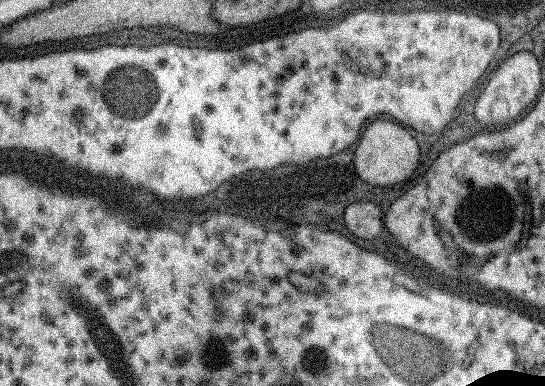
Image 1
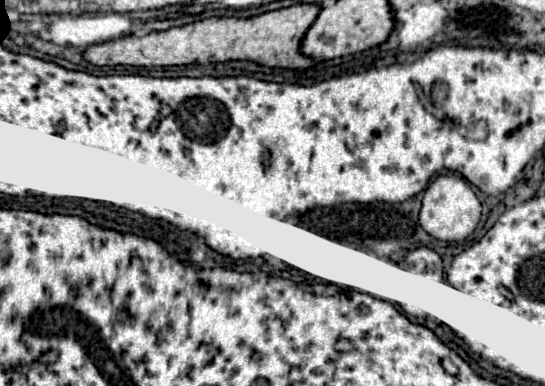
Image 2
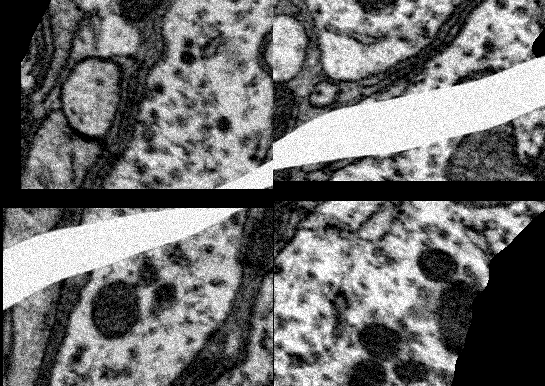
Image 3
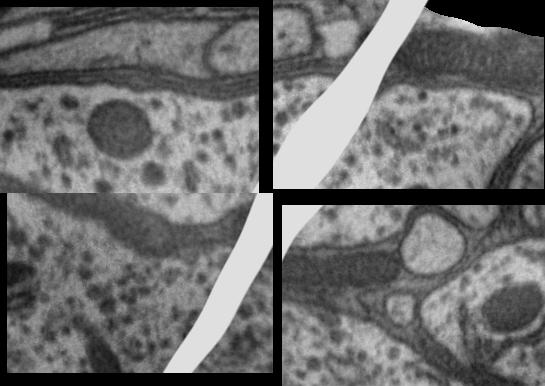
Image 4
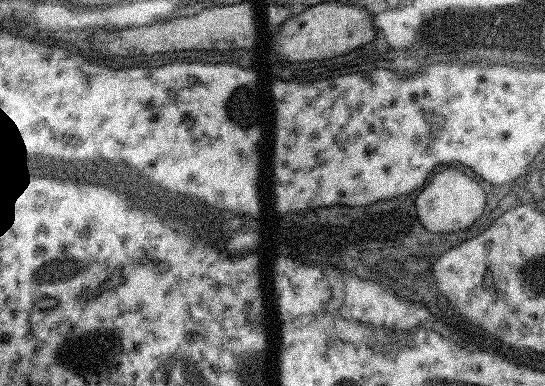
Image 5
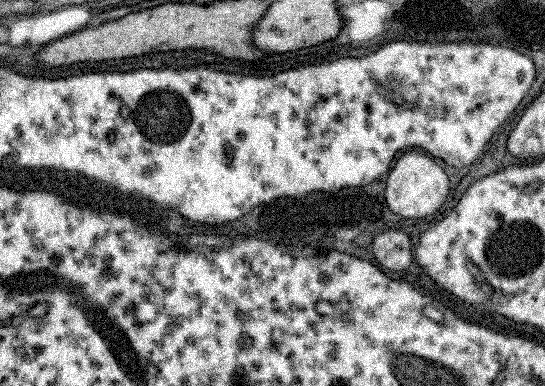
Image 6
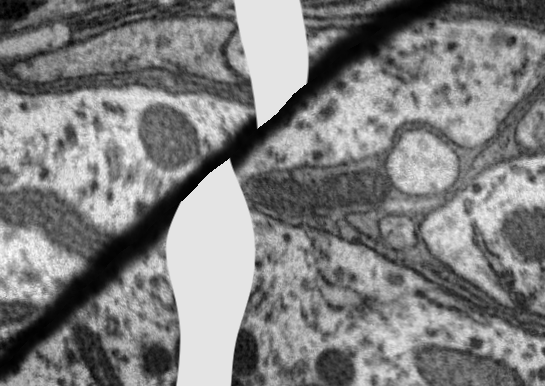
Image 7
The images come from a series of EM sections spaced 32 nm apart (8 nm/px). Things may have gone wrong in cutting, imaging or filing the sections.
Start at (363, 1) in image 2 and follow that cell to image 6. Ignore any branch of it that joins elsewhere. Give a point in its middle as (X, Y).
(301, 20)

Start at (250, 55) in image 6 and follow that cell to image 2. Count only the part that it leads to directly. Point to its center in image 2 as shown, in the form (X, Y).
(273, 39)

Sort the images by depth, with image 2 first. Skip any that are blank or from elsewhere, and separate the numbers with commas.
2, 6, 1, 4, 7, 3, 5

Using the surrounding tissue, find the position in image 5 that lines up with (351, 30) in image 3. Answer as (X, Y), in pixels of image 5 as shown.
(493, 265)

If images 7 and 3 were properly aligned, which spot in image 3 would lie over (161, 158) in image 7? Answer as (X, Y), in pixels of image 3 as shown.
(130, 323)

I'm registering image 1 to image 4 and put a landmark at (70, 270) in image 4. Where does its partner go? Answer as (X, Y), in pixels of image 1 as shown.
(63, 252)

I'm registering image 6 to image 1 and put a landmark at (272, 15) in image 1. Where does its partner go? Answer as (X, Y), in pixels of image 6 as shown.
(307, 44)

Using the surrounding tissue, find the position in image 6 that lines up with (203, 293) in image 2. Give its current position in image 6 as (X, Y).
(183, 253)

